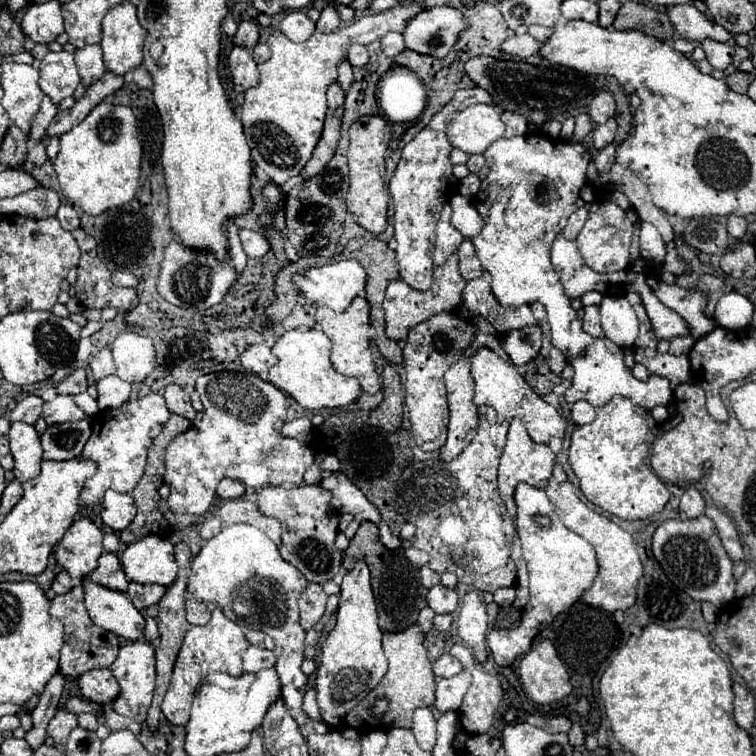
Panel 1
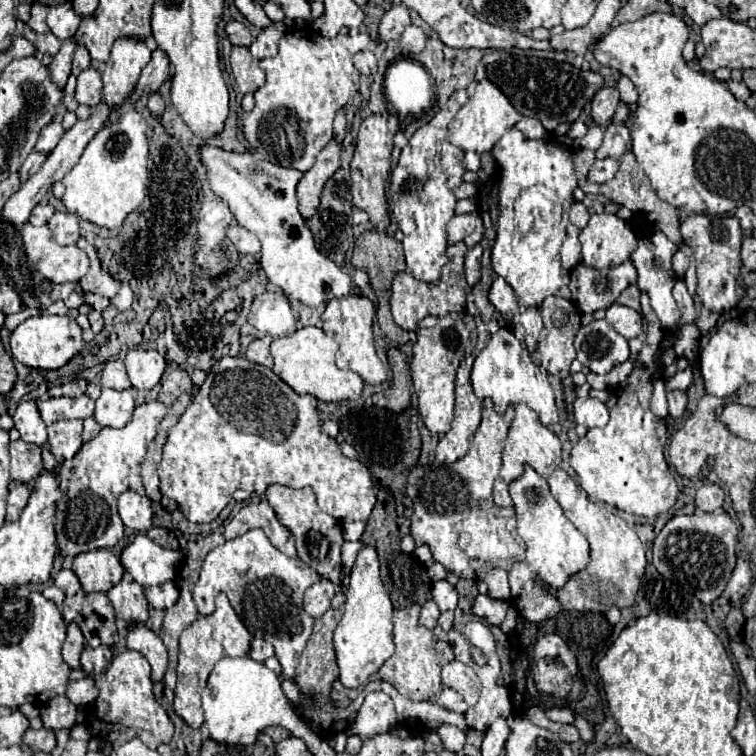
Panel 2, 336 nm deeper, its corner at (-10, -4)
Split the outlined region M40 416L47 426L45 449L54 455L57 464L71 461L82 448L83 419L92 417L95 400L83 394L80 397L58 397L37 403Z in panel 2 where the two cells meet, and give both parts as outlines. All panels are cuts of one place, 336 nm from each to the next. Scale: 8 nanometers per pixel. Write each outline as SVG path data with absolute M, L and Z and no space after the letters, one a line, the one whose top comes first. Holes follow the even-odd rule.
M83 394L80 397L58 397L37 403L40 416L46 426L60 420L83 420L92 417L95 411L95 400Z
M60 420L47 426L45 449L54 455L57 464L71 461L82 448L83 420Z

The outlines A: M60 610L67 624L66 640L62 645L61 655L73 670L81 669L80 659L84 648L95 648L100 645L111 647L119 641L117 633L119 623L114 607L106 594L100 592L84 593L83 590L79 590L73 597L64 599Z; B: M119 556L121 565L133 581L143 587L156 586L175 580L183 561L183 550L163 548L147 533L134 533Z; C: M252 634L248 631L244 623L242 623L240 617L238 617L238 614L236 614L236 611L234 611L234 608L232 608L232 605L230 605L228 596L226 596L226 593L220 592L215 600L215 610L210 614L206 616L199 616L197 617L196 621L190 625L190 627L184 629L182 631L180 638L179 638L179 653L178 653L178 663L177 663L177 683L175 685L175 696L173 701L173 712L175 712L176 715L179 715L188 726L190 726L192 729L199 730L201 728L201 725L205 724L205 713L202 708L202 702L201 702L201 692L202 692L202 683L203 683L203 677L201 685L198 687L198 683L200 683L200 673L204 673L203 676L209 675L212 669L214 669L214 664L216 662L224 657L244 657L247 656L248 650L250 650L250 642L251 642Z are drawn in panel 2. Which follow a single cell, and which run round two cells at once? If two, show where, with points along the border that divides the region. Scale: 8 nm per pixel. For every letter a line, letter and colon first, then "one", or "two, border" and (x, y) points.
A: two, border (66, 623), (72, 620), (79, 627), (86, 646)
B: one
C: one

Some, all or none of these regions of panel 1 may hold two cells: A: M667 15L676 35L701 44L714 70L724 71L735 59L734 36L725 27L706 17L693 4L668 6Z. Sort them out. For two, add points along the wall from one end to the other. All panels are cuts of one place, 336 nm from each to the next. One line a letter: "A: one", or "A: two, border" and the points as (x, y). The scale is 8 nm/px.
A: two, border (700, 43), (705, 38), (731, 43)

